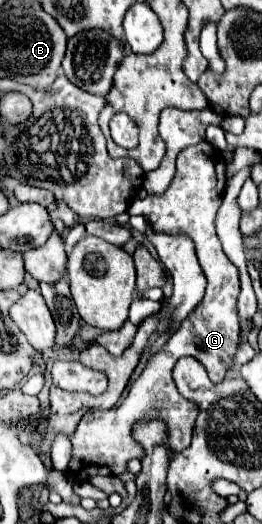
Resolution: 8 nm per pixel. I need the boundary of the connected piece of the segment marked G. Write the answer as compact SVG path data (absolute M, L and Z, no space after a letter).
M211 144L183 148L177 156L177 174L169 190L163 196L133 200L127 210L131 216L147 218L147 222L157 232L185 232L195 242L197 258L207 278L207 288L199 306L187 316L187 320L181 322L181 326L171 334L163 348L149 358L147 368L133 382L123 404L111 410L91 410L81 418L75 434L71 436L71 458L77 458L83 466L97 466L97 474L121 476L127 472L129 460L143 458L143 448L133 440L131 426L135 426L135 422L139 422L147 410L161 410L159 414L163 414L163 422L167 422L167 446L171 446L171 452L185 450L191 444L191 432L199 408L195 402L189 402L177 392L177 386L171 378L171 370L181 356L193 356L199 360L205 366L211 382L221 382L227 376L227 368L231 366L231 358L239 342L239 318L235 310L239 296L239 272L223 254L221 242L215 234L215 214L221 206L225 190L223 168L225 160L221 152Z

